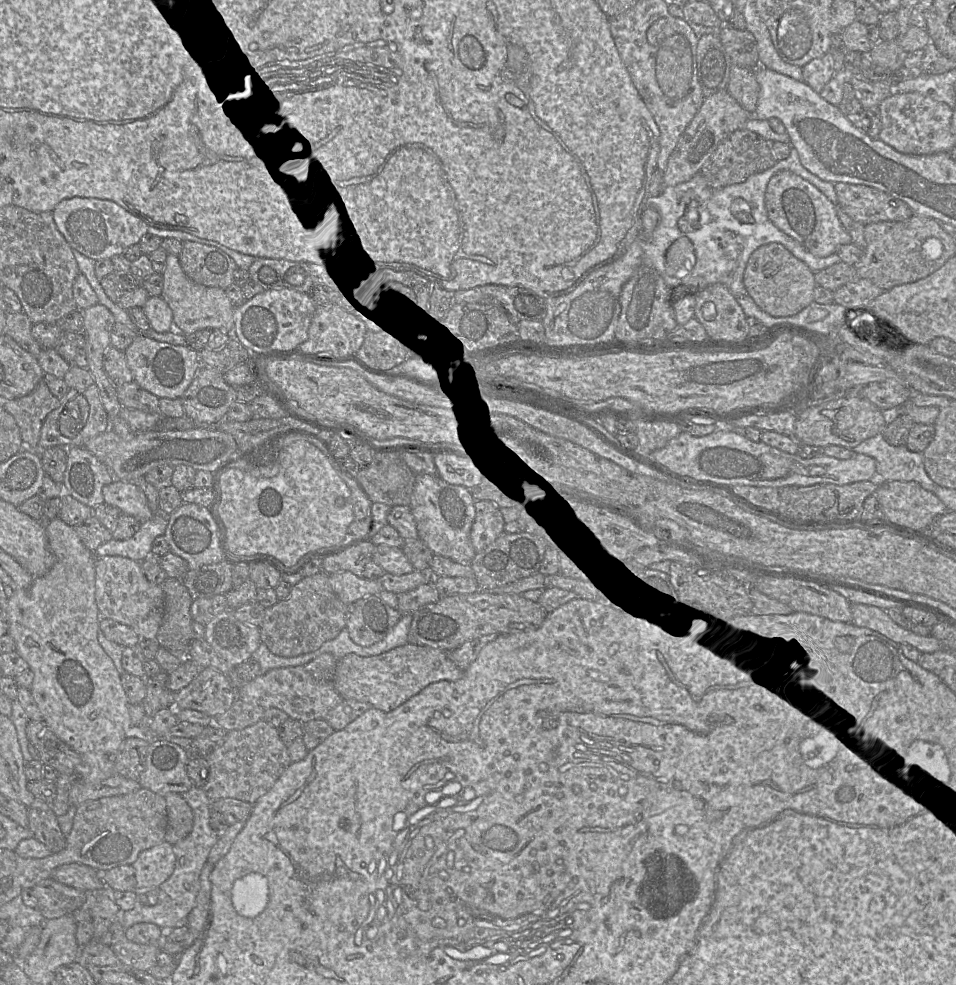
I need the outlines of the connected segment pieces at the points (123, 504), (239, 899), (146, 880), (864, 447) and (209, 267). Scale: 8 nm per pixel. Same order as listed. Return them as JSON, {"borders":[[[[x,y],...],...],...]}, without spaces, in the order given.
{"borders":[[[[115,479],[102,488],[102,494],[104,503],[117,507],[123,514],[133,516],[141,522],[154,516],[145,493],[134,483]]],[[[259,873],[247,874],[234,882],[232,904],[238,915],[256,917],[266,908],[269,890],[266,877]]],[[[166,841],[142,851],[132,864],[136,877],[134,891],[138,893],[159,887],[172,875],[175,864],[173,845]]],[[[878,433],[855,446],[853,453],[865,454],[876,461],[876,477],[880,481],[915,481],[922,488],[933,492],[938,485],[929,477],[922,452],[912,452],[905,445],[890,445]]],[[[187,240],[180,260],[189,277],[200,284],[227,288],[235,281],[238,263],[219,247]]]]}

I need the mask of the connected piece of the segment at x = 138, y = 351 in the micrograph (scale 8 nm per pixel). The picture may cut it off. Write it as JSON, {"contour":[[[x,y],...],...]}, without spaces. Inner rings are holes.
{"contour":[[[139,333],[124,351],[133,380],[158,398],[181,398],[201,367],[199,351],[188,345],[173,345]]]}

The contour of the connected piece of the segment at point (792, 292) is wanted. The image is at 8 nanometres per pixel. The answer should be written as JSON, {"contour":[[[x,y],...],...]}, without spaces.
{"contour":[[[780,243],[757,248],[750,256],[744,271],[744,285],[755,303],[774,317],[793,316],[814,301],[814,273]]]}

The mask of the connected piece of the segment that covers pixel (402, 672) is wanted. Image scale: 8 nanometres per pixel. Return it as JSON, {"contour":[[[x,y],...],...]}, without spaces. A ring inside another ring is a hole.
{"contour":[[[407,643],[379,655],[366,657],[354,653],[345,655],[337,662],[333,684],[335,690],[343,699],[354,699],[361,702],[367,702],[370,703],[372,707],[387,712],[394,710],[403,704],[429,684],[441,680],[456,681],[463,675],[464,671],[451,661],[448,657],[448,652],[427,646]]]}

